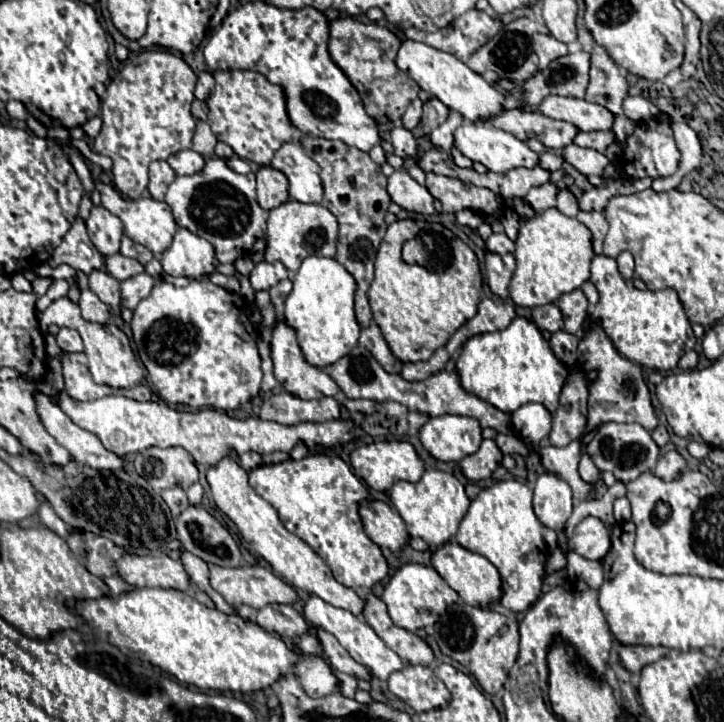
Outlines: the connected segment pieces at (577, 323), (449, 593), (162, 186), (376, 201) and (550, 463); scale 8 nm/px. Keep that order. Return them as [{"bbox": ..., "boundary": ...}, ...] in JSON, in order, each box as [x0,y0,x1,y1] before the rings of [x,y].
[{"bbox":[557,290,589,334],"boundary":[[[573,290],[571,294],[563,294],[557,300],[557,306],[563,312],[565,332],[577,334],[581,330],[581,326],[583,326],[583,320],[589,314],[589,302],[587,302],[583,290]]]},{"bbox":[381,564,459,630],"boundary":[[[407,564],[403,568],[399,568],[395,572],[395,576],[389,580],[389,584],[385,586],[385,592],[381,596],[381,600],[387,604],[389,616],[391,620],[405,628],[405,630],[419,630],[425,628],[429,624],[435,624],[435,620],[439,618],[439,614],[455,604],[459,600],[457,592],[437,574],[437,570],[433,566],[425,566],[425,564]]]},{"bbox":[149,160,175,200],"boundary":[[[159,160],[159,162],[151,162],[149,166],[149,192],[155,200],[163,200],[165,198],[165,190],[169,188],[169,184],[175,178],[175,170]]]},{"bbox":[299,136,389,326],"boundary":[[[301,136],[299,144],[303,146],[305,154],[313,158],[319,166],[319,174],[325,188],[323,206],[329,208],[337,220],[339,220],[339,240],[337,240],[337,256],[335,260],[351,272],[351,276],[357,280],[357,294],[355,294],[355,314],[357,322],[361,326],[371,324],[371,306],[367,298],[367,290],[373,282],[373,270],[375,270],[375,256],[381,244],[381,238],[385,236],[387,222],[385,214],[389,212],[389,192],[387,192],[387,178],[381,172],[381,166],[375,164],[367,152],[353,152],[343,142],[327,140],[327,138],[315,138],[315,136]]]},{"bbox":[541,442,595,500],"boundary":[[[571,442],[563,448],[557,446],[545,446],[541,448],[541,462],[549,472],[555,472],[557,476],[561,476],[565,482],[569,482],[573,496],[575,498],[583,498],[583,500],[591,500],[595,498],[593,488],[581,480],[579,472],[577,472],[577,464],[579,464],[579,450],[581,450],[581,442]]]}]

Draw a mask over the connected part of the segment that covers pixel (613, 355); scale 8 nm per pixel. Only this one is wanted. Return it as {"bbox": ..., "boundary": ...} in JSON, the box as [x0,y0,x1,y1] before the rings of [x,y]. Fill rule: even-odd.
{"bbox":[579,322,659,432],"boundary":[[[593,322],[591,330],[579,344],[579,364],[583,370],[597,370],[599,376],[589,388],[589,414],[587,414],[587,432],[601,422],[637,422],[647,430],[655,430],[659,420],[651,406],[649,388],[645,384],[641,366],[623,358],[605,336],[603,328]]]}

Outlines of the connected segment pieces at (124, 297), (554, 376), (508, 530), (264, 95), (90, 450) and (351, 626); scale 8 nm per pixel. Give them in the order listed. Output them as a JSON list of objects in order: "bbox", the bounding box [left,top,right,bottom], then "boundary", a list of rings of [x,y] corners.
[{"bbox":[121,274,155,308],"boundary":[[[137,274],[133,278],[127,278],[121,282],[121,304],[125,308],[135,308],[137,302],[141,302],[143,298],[147,298],[151,294],[155,286],[155,278],[151,278],[149,274]]]},{"bbox":[457,318,571,414],"boundary":[[[515,318],[505,330],[469,338],[457,360],[461,386],[503,412],[515,412],[527,402],[539,402],[555,414],[569,370],[571,368],[553,354],[539,328],[527,318]]]},{"bbox":[455,478,547,612],"boundary":[[[511,478],[511,480],[501,480],[501,482],[481,490],[479,496],[471,502],[469,512],[461,520],[461,526],[459,526],[459,532],[455,538],[463,548],[485,556],[501,572],[503,590],[505,590],[501,604],[505,608],[509,608],[513,612],[525,612],[541,596],[545,560],[547,560],[547,544],[543,540],[543,526],[533,510],[533,490],[527,484]]]},{"bbox":[207,70,293,166],"boundary":[[[217,70],[213,72],[215,76],[215,90],[211,92],[211,96],[207,98],[207,106],[209,106],[209,126],[213,130],[213,134],[229,144],[235,154],[243,160],[251,160],[257,162],[261,166],[271,164],[273,154],[285,144],[293,140],[293,124],[289,122],[289,114],[287,114],[287,102],[285,102],[285,92],[281,90],[281,86],[269,82],[263,74],[257,74],[253,70]]]},{"bbox":[33,392,125,470],"boundary":[[[35,392],[33,398],[37,404],[37,414],[39,414],[45,430],[63,448],[67,448],[77,462],[91,466],[95,470],[123,468],[125,462],[117,454],[105,450],[105,446],[101,444],[101,440],[95,434],[73,424],[71,418],[59,408],[59,404],[51,400],[51,396],[47,396],[43,392]]]},{"bbox":[305,596,405,680],"boundary":[[[311,596],[305,604],[305,618],[313,624],[313,626],[321,626],[327,632],[335,634],[337,640],[341,642],[341,646],[351,654],[351,658],[363,666],[367,666],[371,670],[373,676],[377,676],[379,680],[387,680],[389,674],[393,670],[401,670],[401,666],[405,666],[405,662],[399,658],[397,652],[389,650],[389,646],[385,646],[385,642],[377,636],[377,632],[359,616],[351,614],[349,610],[343,608],[335,608],[327,602],[323,602],[319,596]]]}]

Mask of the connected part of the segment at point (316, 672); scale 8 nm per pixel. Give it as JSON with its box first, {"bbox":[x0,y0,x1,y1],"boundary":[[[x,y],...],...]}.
{"bbox":[295,654,339,698],"boundary":[[[301,654],[299,662],[295,664],[295,676],[311,698],[323,698],[339,690],[339,680],[333,676],[331,668],[317,656]]]}

